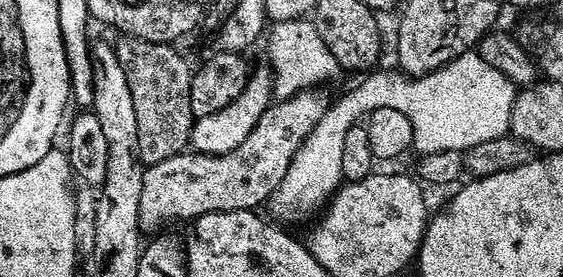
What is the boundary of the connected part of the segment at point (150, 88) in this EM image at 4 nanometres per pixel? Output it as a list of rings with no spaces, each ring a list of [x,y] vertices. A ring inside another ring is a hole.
[[[122,38],[120,42],[116,44],[117,56],[123,65],[123,69],[127,73],[129,84],[131,85],[133,96],[135,97],[135,117],[139,121],[139,153],[141,154],[142,164],[144,164],[146,168],[151,168],[155,165],[159,165],[163,161],[171,161],[171,157],[175,157],[176,155],[186,154],[186,152],[190,150],[193,141],[193,124],[195,122],[195,116],[191,109],[191,89],[193,88],[193,77],[195,74],[194,68],[189,68],[188,61],[177,52],[178,48],[176,46],[167,43],[144,43],[138,39],[126,38]]]

